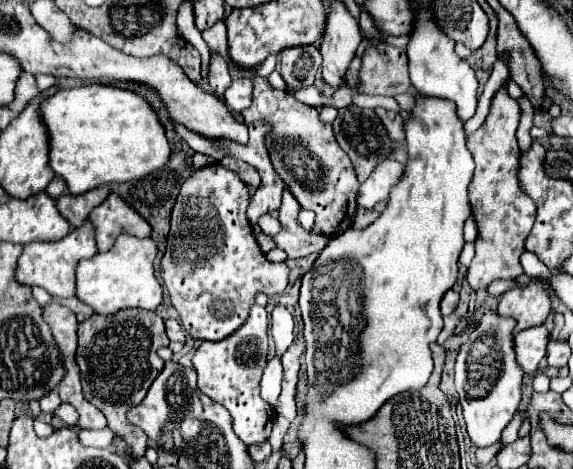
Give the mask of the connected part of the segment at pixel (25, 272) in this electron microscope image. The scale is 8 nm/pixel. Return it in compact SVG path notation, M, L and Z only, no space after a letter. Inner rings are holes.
M90 219L84 221L82 227L72 229L64 239L56 243L28 243L24 245L24 253L18 259L16 277L24 285L40 285L44 287L52 297L74 297L76 293L76 265L82 259L90 259L98 253L96 249L96 235L94 225Z

